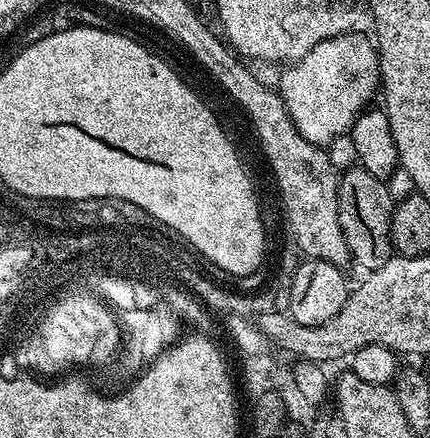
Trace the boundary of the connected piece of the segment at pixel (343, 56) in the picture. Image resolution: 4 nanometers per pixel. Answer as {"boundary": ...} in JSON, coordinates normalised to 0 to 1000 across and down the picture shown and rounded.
{"boundary":[[[819,68],[765,87],[756,96],[742,96],[709,123],[709,132],[670,144],[656,158],[658,167],[649,174],[644,208],[651,224],[663,233],[663,251],[691,288],[691,297],[707,311],[721,329],[744,333],[770,333],[786,311],[805,313],[816,292],[826,285],[826,272],[842,256],[865,244],[870,224],[886,201],[881,180],[881,121],[860,80],[842,82],[842,71]]]}

